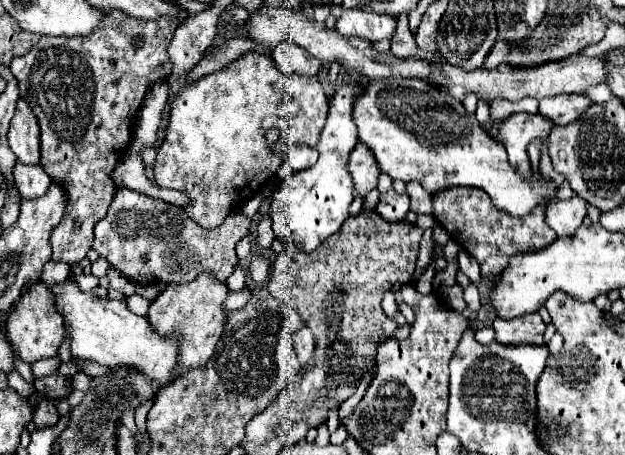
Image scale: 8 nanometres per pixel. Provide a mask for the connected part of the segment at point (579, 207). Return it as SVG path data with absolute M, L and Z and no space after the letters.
M565 180L556 191L556 197L562 201L554 201L546 209L546 223L558 233L558 237L572 237L576 229L582 225L586 217L586 201L569 187Z

